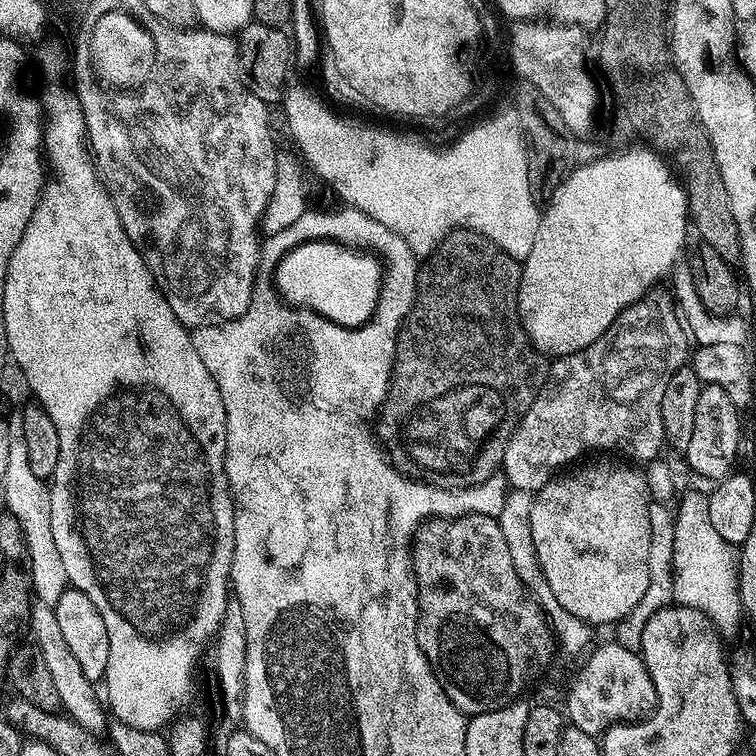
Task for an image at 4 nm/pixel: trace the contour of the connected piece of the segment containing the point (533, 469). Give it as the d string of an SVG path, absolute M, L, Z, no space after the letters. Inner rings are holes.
M653 290L648 292L638 303L631 304L631 306L624 310L622 314L618 314L618 318L613 324L598 338L594 338L594 342L590 342L590 346L586 346L582 350L578 350L569 356L561 356L551 361L548 370L548 380L542 385L542 387L540 387L540 392L534 398L530 410L526 410L526 414L520 420L520 425L514 430L510 442L504 449L502 474L507 478L509 485L511 485L515 491L530 492L533 494L539 492L540 488L546 486L549 480L557 475L561 469L565 466L571 465L573 462L579 461L581 459L579 456L582 455L583 452L590 451L591 448L609 448L612 452L621 452L621 454L624 455L621 457L627 458L632 462L640 462L636 460L649 462L657 459L657 457L661 455L660 447L665 447L666 444L664 431L662 430L662 414L660 413L662 393L666 391L666 382L670 382L670 374L674 374L674 370L685 367L686 361L690 356L690 347L688 348L690 340L686 335L685 325L682 323L681 317L678 315L678 308L674 303L673 293L671 291L660 291L661 290Z

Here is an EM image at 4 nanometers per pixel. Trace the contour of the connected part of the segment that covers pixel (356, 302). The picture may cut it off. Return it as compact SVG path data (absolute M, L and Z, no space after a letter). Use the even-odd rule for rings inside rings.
M311 240L284 256L276 268L274 283L293 307L308 308L343 328L358 328L379 309L384 270L381 261L367 251L335 241Z

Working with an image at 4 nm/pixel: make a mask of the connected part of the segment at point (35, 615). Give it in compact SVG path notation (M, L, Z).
M33 603L28 610L27 627L32 627L31 639L36 645L36 649L42 654L42 659L46 661L46 667L50 669L50 679L54 681L54 687L58 689L60 708L75 722L82 726L87 732L103 733L106 728L106 708L96 697L97 685L87 680L79 662L66 646L65 637L62 635L61 627L58 626L58 619L55 618L53 605Z

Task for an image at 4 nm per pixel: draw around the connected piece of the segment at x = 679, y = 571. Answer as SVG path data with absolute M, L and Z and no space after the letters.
M685 491L679 500L680 509L677 507L674 512L673 601L682 608L696 608L711 618L717 629L724 630L728 624L728 595L737 591L740 579L737 549L710 526L708 498L703 491Z

